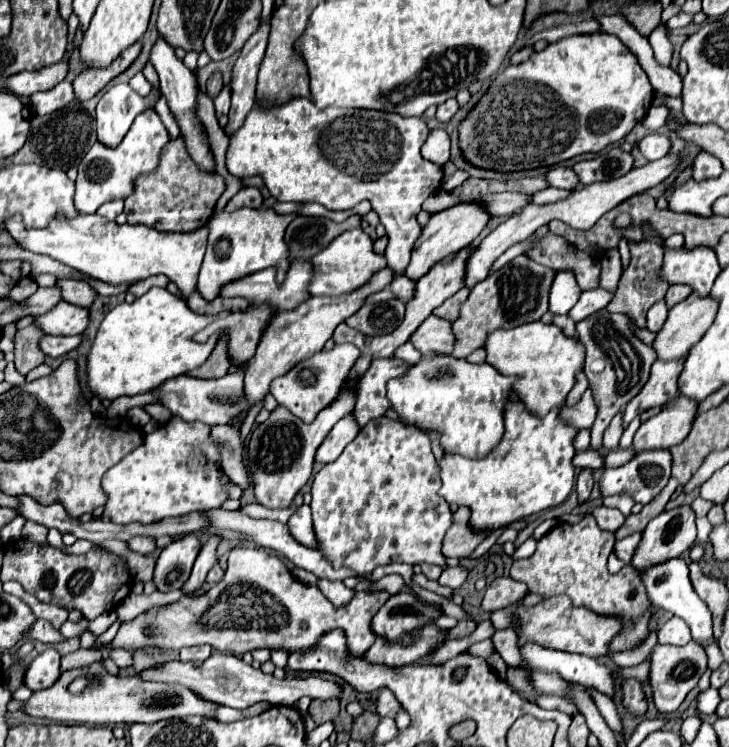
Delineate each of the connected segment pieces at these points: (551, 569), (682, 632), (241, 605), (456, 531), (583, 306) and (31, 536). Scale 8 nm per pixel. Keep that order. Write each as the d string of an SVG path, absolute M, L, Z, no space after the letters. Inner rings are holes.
M584 516L576 524L554 526L536 546L536 552L528 560L516 560L510 568L510 576L524 582L530 592L538 592L544 598L556 594L568 594L574 606L586 606L598 614L622 616L624 634L616 636L610 644L612 650L632 650L640 646L648 636L650 602L644 594L642 580L632 568L622 568L618 574L610 574L606 568L610 556L610 532L600 530L592 516Z
M672 616L660 630L658 630L658 644L674 644L674 646L682 646L686 642L690 642L690 630L688 626L682 622L682 618Z
M234 550L230 558L232 556L242 558L240 566L234 566L234 574L230 566L226 578L222 578L204 596L184 596L172 604L154 606L132 622L122 624L110 648L140 650L150 646L180 650L186 646L208 644L218 652L234 656L242 656L256 648L286 650L292 654L312 650L320 642L320 636L334 628L344 630L348 656L364 656L374 644L370 620L390 598L388 592L356 592L346 606L334 608L316 586L298 582L278 556L264 550ZM252 556L256 556L256 560L252 560ZM238 570L242 574L238 574Z
M456 508L452 512L452 526L444 534L442 554L446 558L466 558L472 550L484 540L482 534L476 534L468 526L468 508Z
M604 288L582 292L580 300L576 302L576 306L574 306L568 314L570 314L570 318L572 318L574 322L580 322L580 320L588 318L590 314L594 314L594 312L606 308L612 298L614 298L614 294L608 292L608 290L604 290Z
M26 521L22 529L22 538L43 544L43 542L45 542L47 539L47 531L43 530L43 527L45 526L36 524L31 521Z

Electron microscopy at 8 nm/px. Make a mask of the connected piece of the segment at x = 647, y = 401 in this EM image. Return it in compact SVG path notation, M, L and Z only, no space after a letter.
M684 358L680 362L654 362L650 380L640 390L636 398L632 398L624 408L624 426L628 426L630 420L640 416L644 410L652 406L664 406L666 402L676 398L676 374L684 370Z

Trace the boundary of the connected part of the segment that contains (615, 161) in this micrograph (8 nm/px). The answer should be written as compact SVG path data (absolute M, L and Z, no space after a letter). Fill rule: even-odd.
M614 146L606 154L600 154L592 160L578 162L574 166L574 172L578 174L580 184L594 184L600 180L620 178L620 176L628 174L628 170L632 170L632 166L634 166L632 154Z

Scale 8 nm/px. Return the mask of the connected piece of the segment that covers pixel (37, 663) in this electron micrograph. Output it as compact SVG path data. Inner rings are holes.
M54 648L38 654L24 672L24 686L32 692L52 686L60 676L60 654Z

